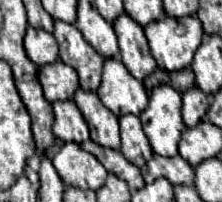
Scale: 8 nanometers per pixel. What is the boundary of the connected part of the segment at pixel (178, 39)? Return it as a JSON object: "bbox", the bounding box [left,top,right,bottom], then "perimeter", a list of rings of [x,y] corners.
{"bbox":[144,17,202,71],"perimeter":[[[164,17],[144,29],[150,53],[164,71],[182,71],[192,65],[194,53],[202,43],[202,25],[196,17]]]}

